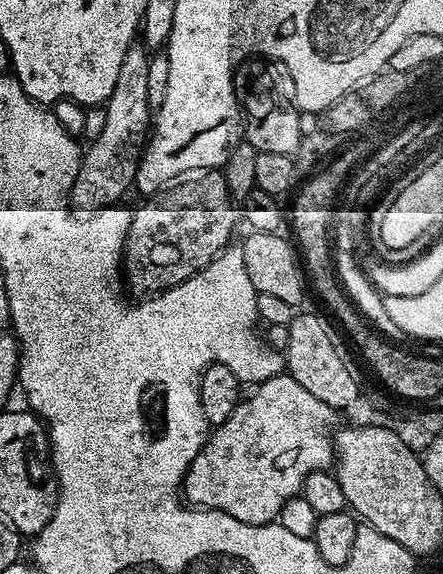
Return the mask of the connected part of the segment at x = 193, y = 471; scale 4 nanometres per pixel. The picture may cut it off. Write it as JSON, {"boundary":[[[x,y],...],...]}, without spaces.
{"boundary":[[[275,372],[272,378],[265,379],[248,398],[246,395],[240,401],[238,408],[233,412],[233,416],[229,416],[229,420],[225,420],[225,424],[216,426],[210,431],[207,443],[203,445],[201,452],[197,452],[197,456],[189,464],[187,475],[183,478],[181,487],[182,497],[192,507],[202,508],[204,510],[220,510],[229,516],[233,516],[233,520],[244,522],[245,524],[265,526],[274,523],[278,519],[281,508],[285,508],[285,504],[302,491],[303,485],[305,484],[305,476],[309,476],[309,472],[332,469],[335,460],[335,443],[333,441],[331,414],[333,414],[332,407],[326,406],[321,400],[317,400],[317,396],[311,395],[306,388],[301,388],[301,384],[297,384],[297,380],[293,380],[290,374],[286,372]]]}

